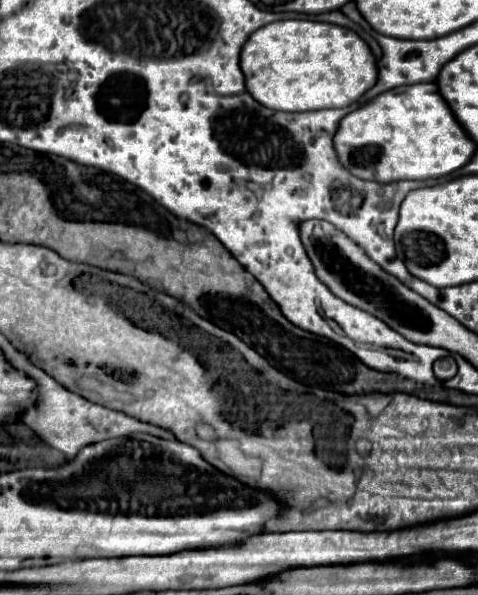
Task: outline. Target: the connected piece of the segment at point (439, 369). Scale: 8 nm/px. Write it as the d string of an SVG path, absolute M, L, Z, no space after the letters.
M443 357L443 359L437 359L435 361L435 377L445 381L445 379L451 379L455 373L457 373L457 363L453 357Z

